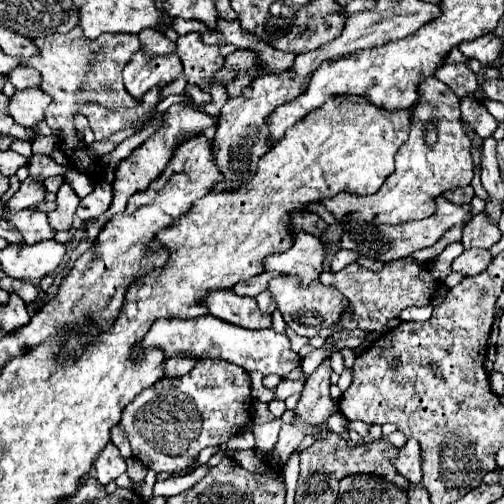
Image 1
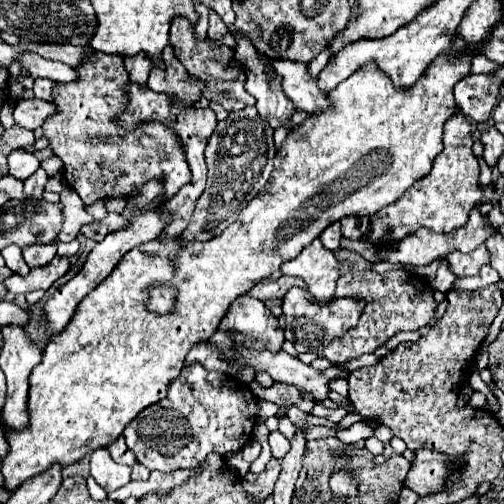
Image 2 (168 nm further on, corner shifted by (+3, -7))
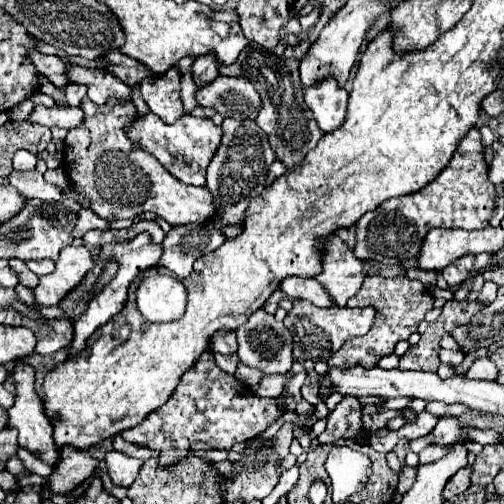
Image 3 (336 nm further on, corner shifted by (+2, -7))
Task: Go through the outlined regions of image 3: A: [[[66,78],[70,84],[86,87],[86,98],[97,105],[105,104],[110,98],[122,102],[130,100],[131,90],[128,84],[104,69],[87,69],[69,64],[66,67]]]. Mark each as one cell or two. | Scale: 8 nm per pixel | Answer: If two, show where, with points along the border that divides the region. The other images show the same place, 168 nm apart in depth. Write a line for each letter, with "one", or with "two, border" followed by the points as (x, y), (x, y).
A: one

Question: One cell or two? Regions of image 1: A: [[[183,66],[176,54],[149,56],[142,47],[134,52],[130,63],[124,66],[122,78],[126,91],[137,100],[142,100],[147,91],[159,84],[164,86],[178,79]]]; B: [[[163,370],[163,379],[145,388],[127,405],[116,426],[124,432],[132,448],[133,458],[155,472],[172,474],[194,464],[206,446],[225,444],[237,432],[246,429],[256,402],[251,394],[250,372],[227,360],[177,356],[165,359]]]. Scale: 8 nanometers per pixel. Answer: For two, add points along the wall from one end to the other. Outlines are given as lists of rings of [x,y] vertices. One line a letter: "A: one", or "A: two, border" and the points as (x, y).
A: one
B: two, border (196, 359), (192, 368), (183, 375), (164, 377)

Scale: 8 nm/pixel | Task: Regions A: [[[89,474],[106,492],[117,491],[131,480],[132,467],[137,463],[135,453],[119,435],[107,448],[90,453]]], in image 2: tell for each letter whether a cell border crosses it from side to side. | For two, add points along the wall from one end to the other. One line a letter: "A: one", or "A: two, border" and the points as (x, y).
A: two, border (107, 447), (109, 454), (117, 462), (130, 466)

